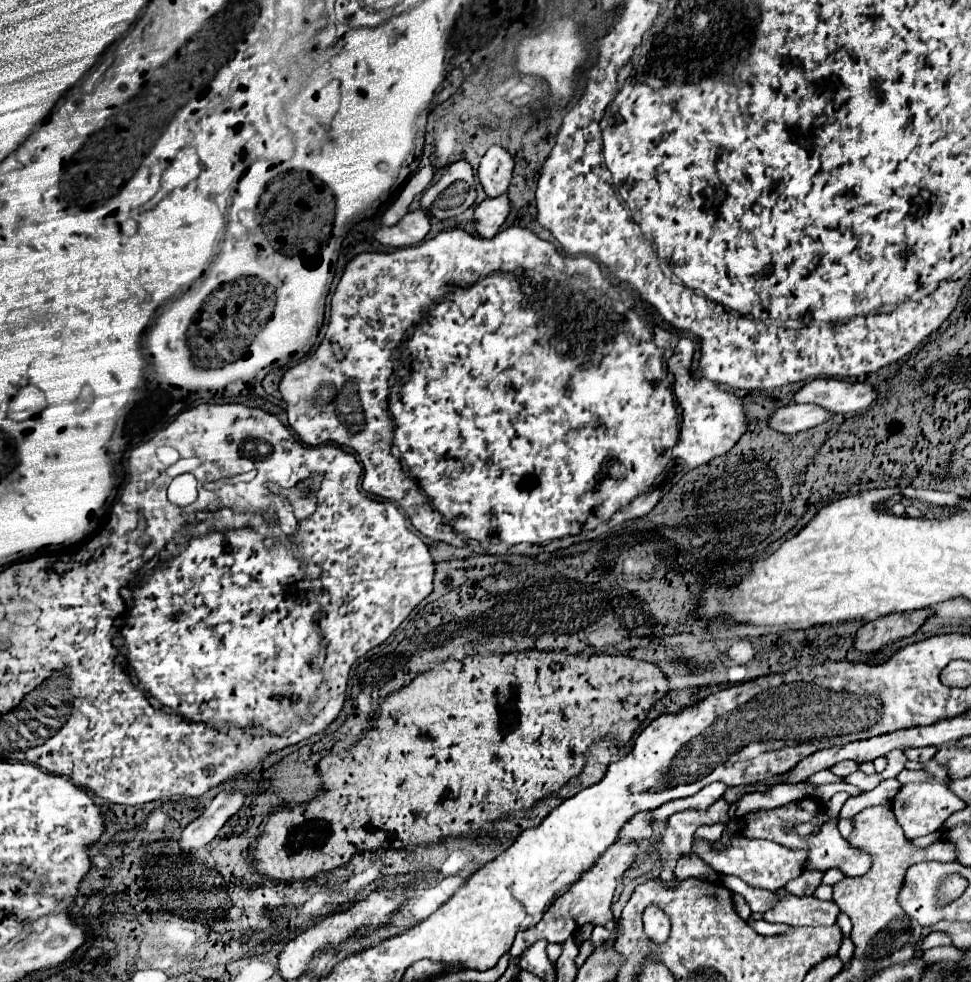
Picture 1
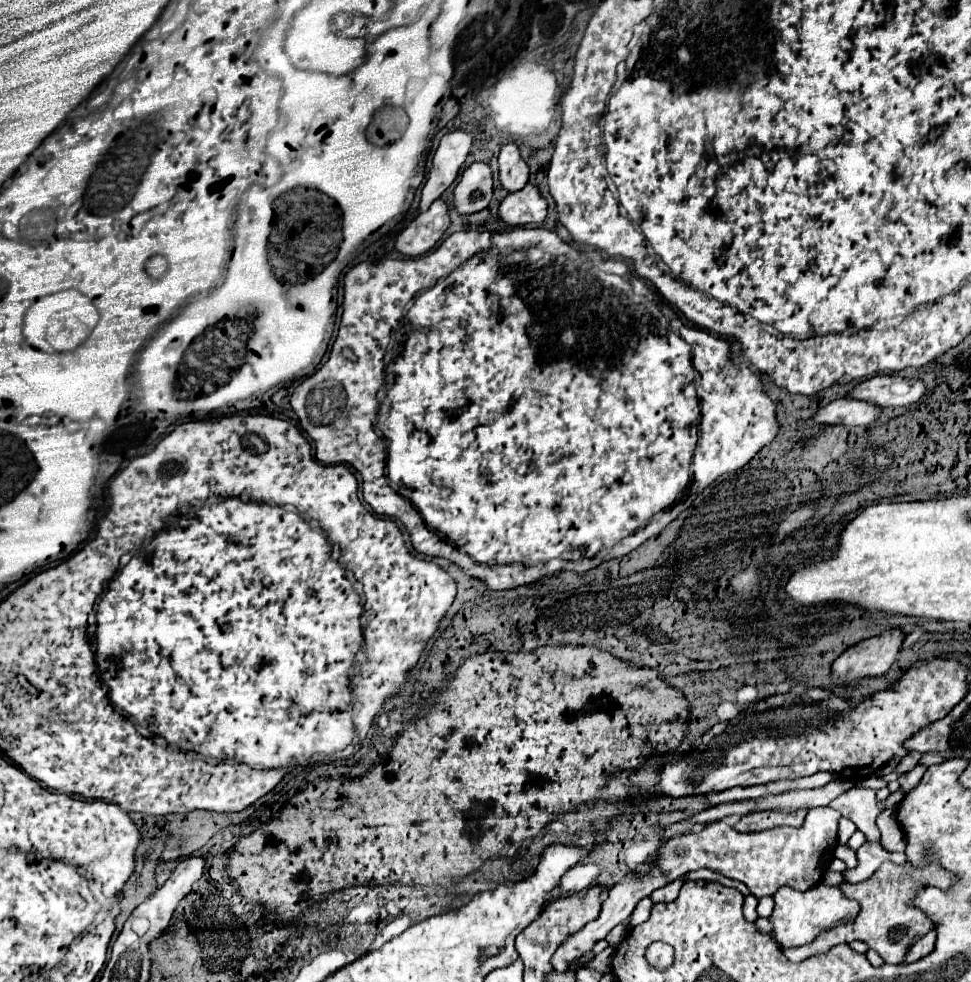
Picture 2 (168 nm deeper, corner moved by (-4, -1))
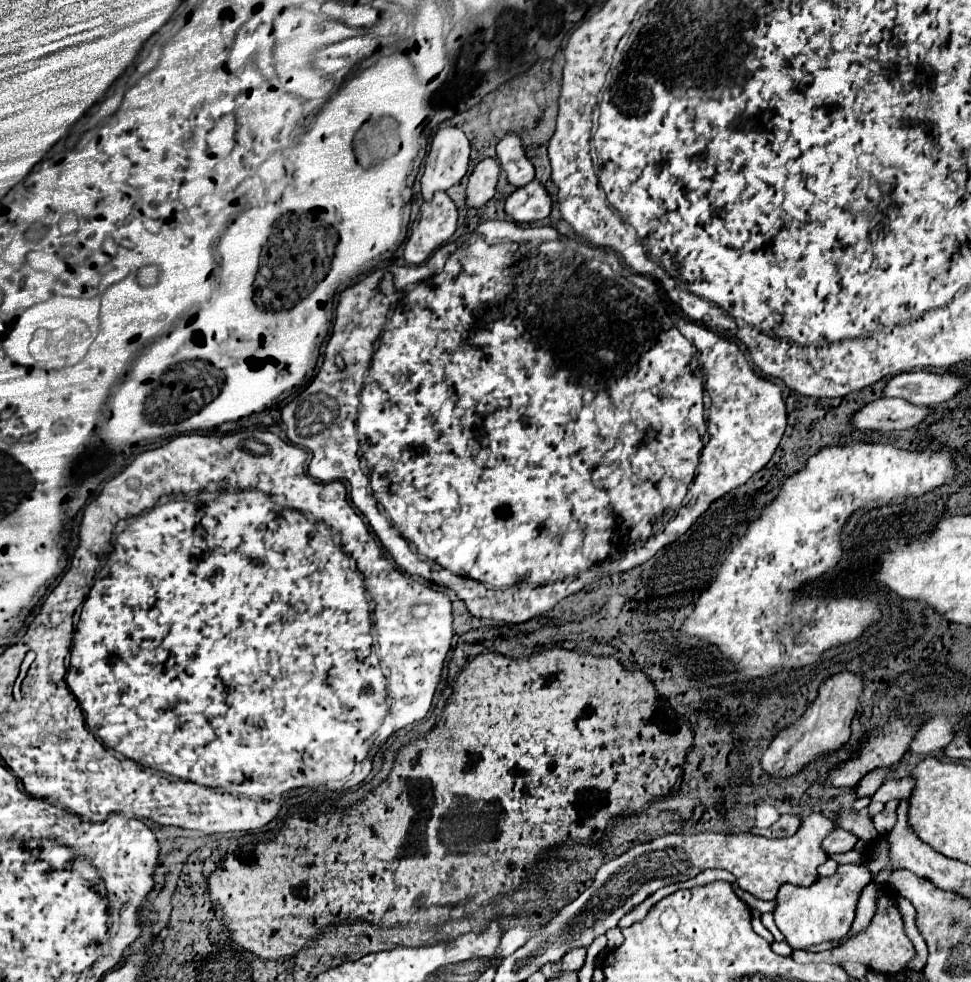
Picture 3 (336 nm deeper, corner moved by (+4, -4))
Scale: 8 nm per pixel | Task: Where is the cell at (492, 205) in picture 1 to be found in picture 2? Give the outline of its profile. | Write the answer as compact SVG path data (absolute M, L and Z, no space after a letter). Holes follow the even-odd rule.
M528 183L518 193L508 193L508 197L500 203L500 219L512 227L520 225L540 225L546 219L548 203L540 195L538 187Z

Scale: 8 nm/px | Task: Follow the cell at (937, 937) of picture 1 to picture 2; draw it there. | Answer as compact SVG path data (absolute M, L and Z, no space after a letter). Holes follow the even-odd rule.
M928 931L922 939L918 939L918 941L910 947L904 963L914 963L914 961L926 957L926 955L934 949L934 941L936 941L936 933L934 933L934 931Z

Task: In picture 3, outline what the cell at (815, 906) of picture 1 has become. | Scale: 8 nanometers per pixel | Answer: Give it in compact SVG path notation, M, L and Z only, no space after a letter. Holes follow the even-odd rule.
M844 864L838 866L838 872L830 878L818 878L812 886L802 888L794 884L780 886L774 902L774 920L778 930L784 934L784 940L790 948L794 950L806 950L812 944L824 944L824 942L834 942L844 938L854 920L854 910L856 910L856 898L858 892L872 880L870 870L860 864Z

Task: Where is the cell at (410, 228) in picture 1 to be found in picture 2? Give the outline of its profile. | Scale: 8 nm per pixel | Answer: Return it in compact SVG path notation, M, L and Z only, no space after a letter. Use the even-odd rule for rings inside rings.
M438 199L428 211L420 213L396 239L396 249L408 257L420 257L432 251L446 229L450 227L450 215L446 201Z

